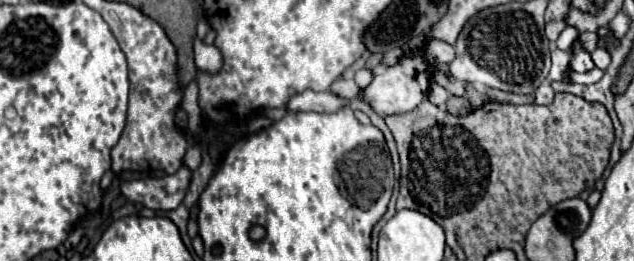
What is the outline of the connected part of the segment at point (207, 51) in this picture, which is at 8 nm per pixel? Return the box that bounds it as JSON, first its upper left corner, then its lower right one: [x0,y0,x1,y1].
[194,39,222,75]

